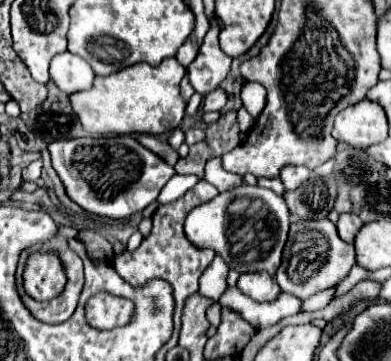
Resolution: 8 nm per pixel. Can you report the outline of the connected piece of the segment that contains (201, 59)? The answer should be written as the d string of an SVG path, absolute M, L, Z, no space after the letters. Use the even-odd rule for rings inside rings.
M214 16L196 60L188 66L190 82L194 90L200 94L208 94L216 90L230 72L232 58L222 52L218 44L218 34L220 34L220 24L218 24L218 18Z

